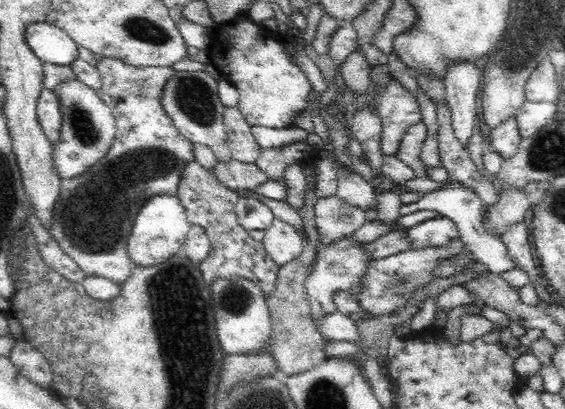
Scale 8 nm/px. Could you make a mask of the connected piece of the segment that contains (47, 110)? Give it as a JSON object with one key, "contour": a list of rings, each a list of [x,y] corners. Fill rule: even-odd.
{"contour":[[[44,88],[37,101],[37,116],[46,134],[52,142],[57,141],[62,125],[61,100],[54,90]]]}

